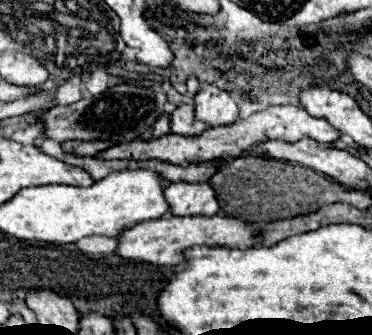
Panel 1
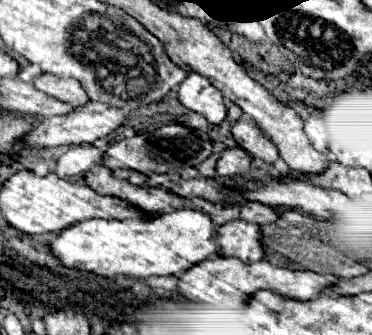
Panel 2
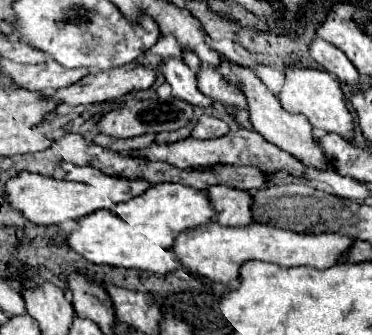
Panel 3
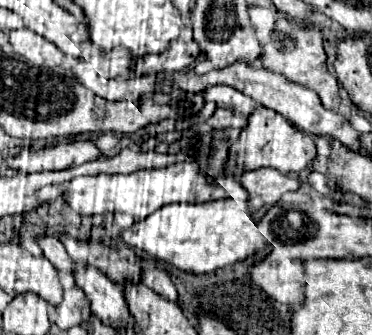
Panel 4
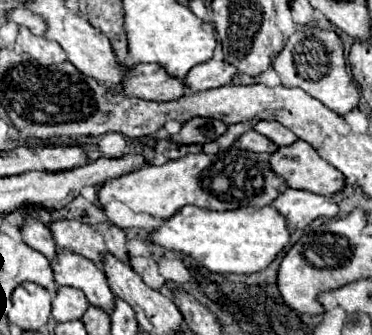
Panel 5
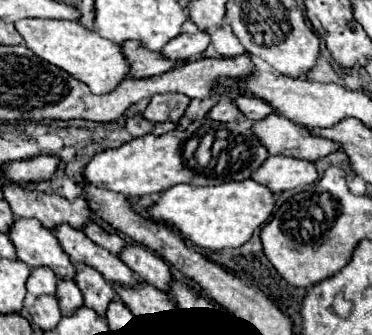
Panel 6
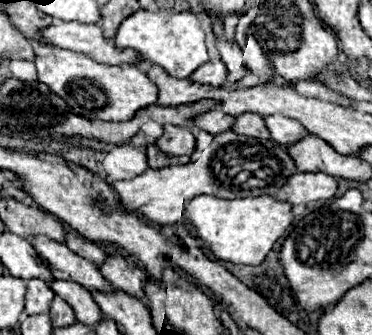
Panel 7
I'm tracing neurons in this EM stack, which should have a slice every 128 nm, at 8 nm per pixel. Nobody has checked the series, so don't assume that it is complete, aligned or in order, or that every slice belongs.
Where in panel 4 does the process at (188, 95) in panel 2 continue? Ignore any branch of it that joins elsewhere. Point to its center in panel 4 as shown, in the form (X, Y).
(224, 97)

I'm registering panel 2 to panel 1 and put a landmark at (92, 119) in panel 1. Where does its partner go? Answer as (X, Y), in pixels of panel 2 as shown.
(133, 156)

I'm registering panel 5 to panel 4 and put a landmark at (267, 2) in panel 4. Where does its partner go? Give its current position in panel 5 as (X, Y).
(293, 26)

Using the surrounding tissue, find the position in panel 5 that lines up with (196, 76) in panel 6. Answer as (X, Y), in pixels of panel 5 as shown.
(233, 103)

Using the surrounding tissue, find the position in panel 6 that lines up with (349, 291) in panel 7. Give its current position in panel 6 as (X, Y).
(344, 273)

